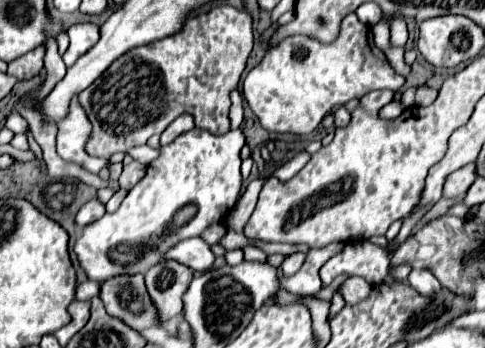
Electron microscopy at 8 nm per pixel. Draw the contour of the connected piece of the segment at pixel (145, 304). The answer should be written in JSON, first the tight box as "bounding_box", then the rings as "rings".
{"bounding_box":[98,273,158,331],"rings":[[[142,273],[110,277],[100,285],[98,297],[112,317],[122,319],[136,331],[158,325],[156,309],[146,293]]]}

